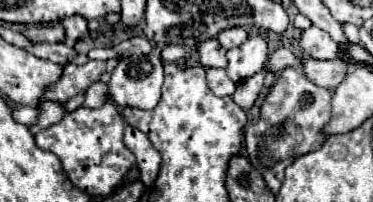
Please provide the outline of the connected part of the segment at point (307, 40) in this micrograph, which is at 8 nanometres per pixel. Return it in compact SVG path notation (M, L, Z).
M315 26L303 32L299 46L305 54L309 54L315 60L333 60L339 54L339 44L325 30L319 30Z

